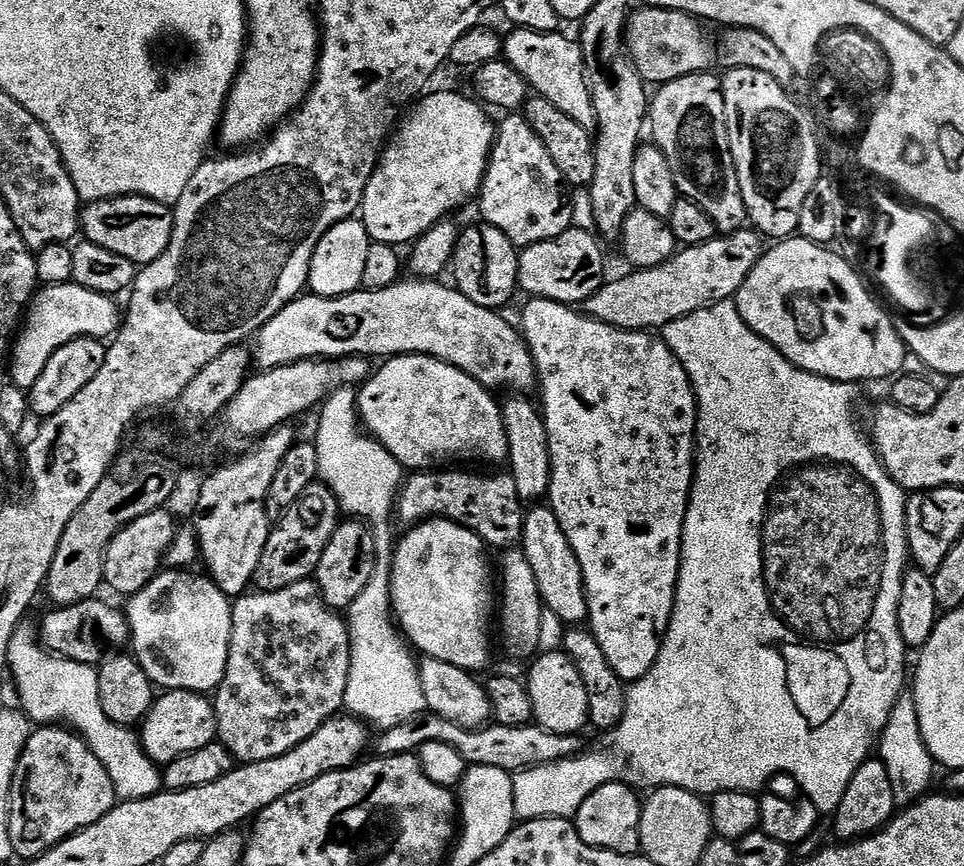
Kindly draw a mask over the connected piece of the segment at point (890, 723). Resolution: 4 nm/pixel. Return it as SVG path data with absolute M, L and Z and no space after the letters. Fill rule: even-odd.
M901 695L894 710L886 722L884 732L878 741L878 759L886 766L890 774L890 786L894 790L897 805L915 804L917 800L929 795L932 775L938 771L938 765L932 759L930 750L922 738L922 726L918 722L918 706L911 695Z

